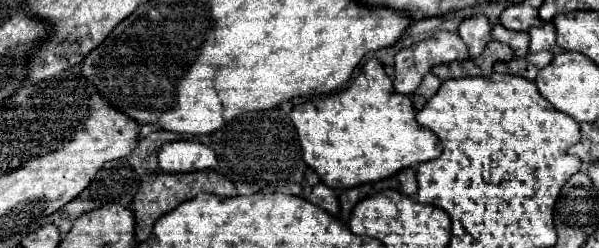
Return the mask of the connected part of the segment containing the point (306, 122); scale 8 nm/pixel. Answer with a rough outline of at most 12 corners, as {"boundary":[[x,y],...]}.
{"boundary":[[378,59],[296,105],[306,165],[334,191],[440,157]]}

